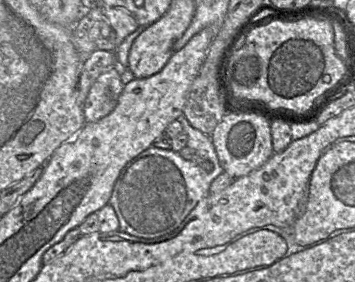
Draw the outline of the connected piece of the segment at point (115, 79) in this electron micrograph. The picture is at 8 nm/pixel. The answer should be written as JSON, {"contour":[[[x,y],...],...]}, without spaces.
{"contour":[[[116,68],[100,74],[83,103],[85,122],[94,123],[110,114],[117,105],[123,86],[121,75]]]}

